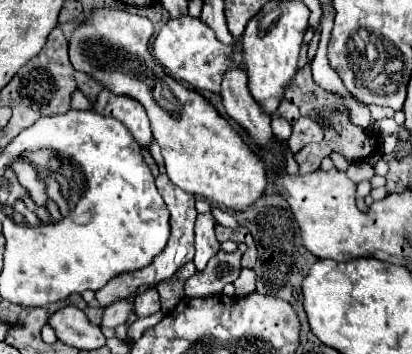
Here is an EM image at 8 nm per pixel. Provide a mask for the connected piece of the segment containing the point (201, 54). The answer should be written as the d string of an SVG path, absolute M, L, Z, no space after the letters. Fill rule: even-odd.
M180 16L170 18L158 32L154 44L152 44L154 58L160 66L164 66L172 78L186 82L200 90L212 90L220 92L220 78L222 72L228 68L226 60L230 58L230 48L216 40L212 28L208 28L200 18L194 16Z

